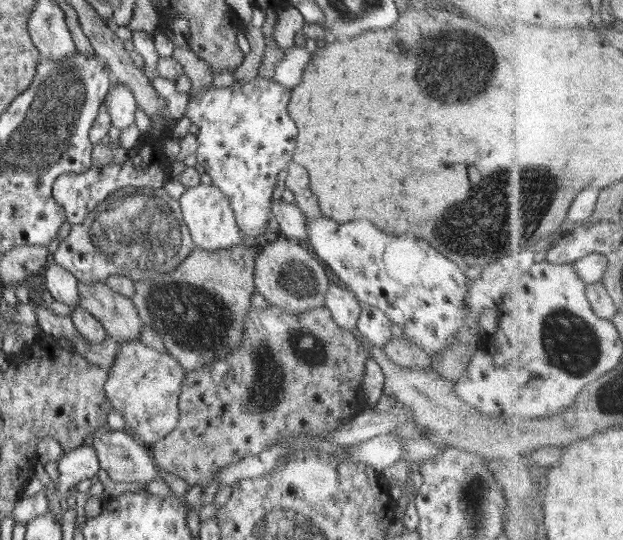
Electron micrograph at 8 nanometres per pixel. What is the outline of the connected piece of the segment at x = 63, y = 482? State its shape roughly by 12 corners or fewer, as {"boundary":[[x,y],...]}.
{"boundary":[[83,444],[58,460],[63,496],[98,474],[94,446]]}

